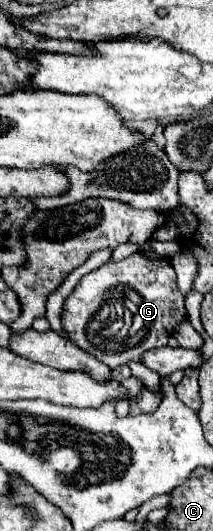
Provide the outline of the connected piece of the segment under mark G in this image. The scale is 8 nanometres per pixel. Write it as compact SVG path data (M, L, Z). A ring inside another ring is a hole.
M131 254L129 258L125 258L121 262L111 262L111 264L105 264L89 274L85 274L63 304L61 324L63 324L67 338L71 338L73 344L77 344L87 354L95 356L99 362L107 364L111 370L117 370L119 366L123 366L131 360L141 362L143 352L167 344L167 338L173 334L173 330L189 318L183 302L185 302L185 298L177 290L175 270L167 260L155 264L155 262L149 262L147 258L143 258L141 254ZM105 320L109 320L109 324L105 328L101 328L101 322L105 322Z

